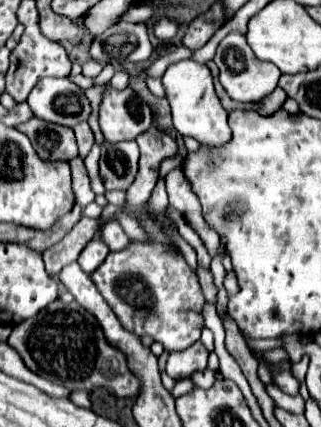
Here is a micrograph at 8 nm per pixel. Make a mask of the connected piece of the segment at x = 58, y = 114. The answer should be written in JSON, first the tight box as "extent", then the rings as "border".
{"extent":[28,77,92,129],"border":[[[68,77],[42,79],[42,83],[38,83],[30,93],[28,105],[34,117],[70,129],[74,129],[78,123],[88,121],[92,113],[84,91]]]}

